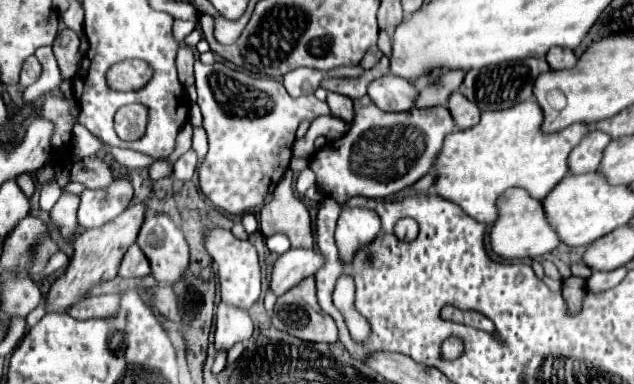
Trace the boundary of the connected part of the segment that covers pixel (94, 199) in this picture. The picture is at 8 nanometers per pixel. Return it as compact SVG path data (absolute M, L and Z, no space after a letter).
M118 177L108 189L84 189L80 195L78 223L84 229L102 227L130 205L132 187L126 177Z

